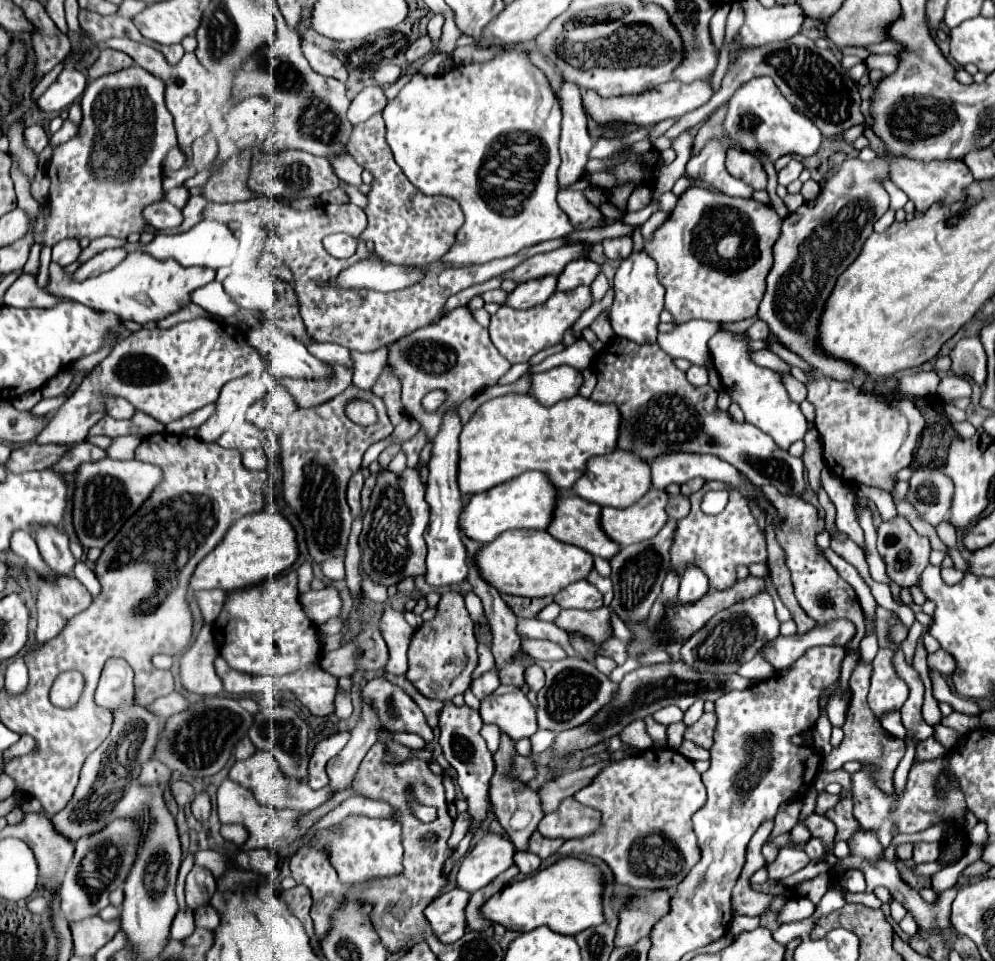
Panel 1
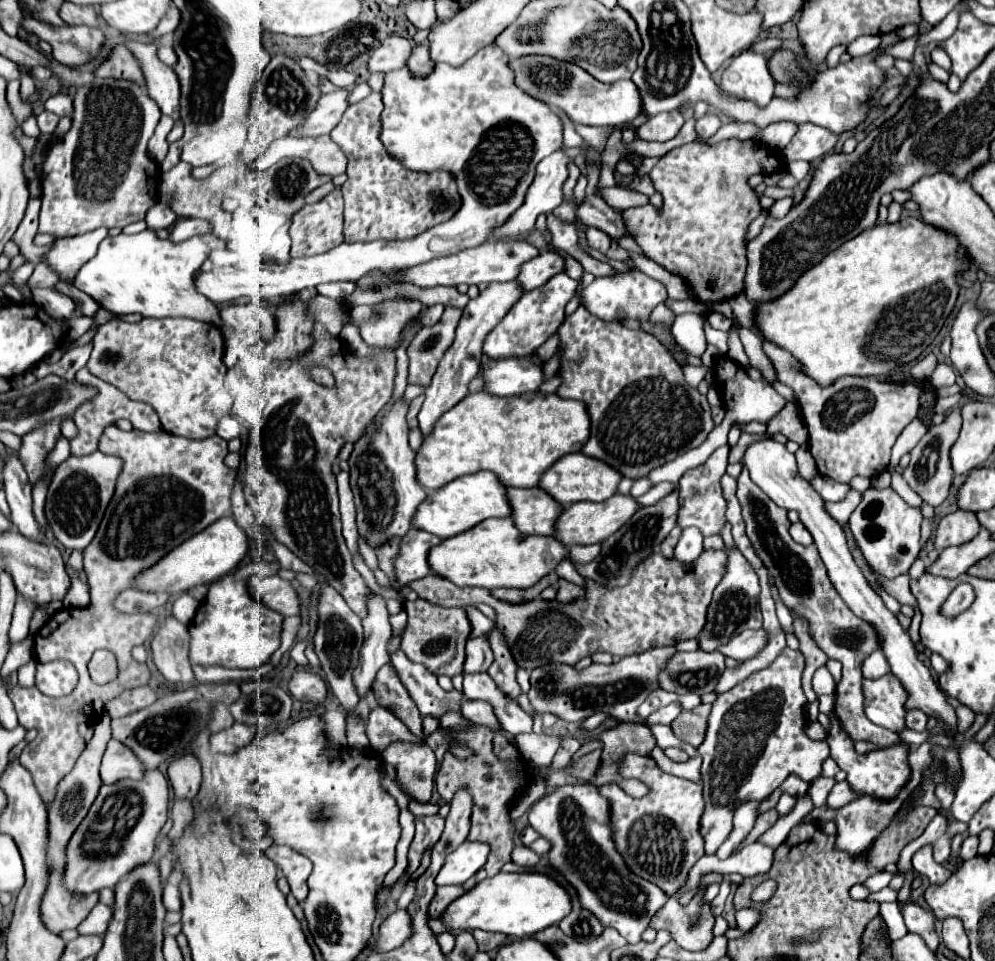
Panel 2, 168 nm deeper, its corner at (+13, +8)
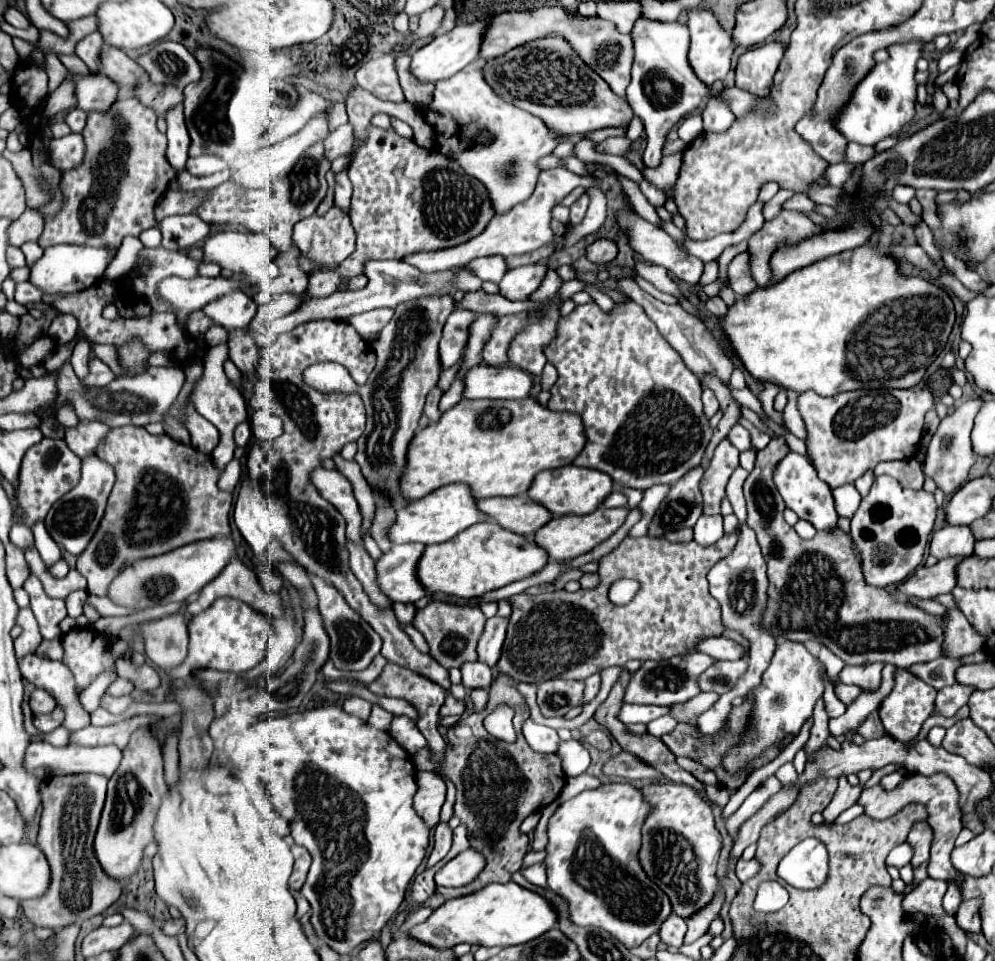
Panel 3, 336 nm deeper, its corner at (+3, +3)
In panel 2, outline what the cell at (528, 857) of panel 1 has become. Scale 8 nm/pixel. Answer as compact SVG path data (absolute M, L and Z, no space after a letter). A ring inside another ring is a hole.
M517 843L517 847L513 849L511 857L513 857L513 863L517 863L521 867L535 867L539 863L539 855L533 853L529 847L525 847L521 843Z

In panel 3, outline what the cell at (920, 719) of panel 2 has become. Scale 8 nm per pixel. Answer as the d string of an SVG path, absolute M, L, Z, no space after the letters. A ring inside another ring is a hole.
M953 684L953 686L941 688L941 690L937 692L933 716L953 718L953 716L957 714L957 710L959 710L963 704L967 704L971 692L973 692L973 688L971 688L971 686L963 686L963 684Z

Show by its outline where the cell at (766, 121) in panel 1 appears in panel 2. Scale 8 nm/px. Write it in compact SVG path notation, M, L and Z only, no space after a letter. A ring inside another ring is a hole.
M745 49L731 59L727 69L723 71L721 85L723 91L731 95L747 97L751 101L757 101L757 105L767 105L773 99L775 81L769 73L765 55L753 49Z

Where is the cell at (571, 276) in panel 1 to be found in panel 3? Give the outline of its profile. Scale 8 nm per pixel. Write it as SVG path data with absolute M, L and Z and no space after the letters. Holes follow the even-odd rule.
M545 262L513 268L501 280L499 294L509 300L527 300L533 294L533 290L537 290L537 286L541 286L547 270L549 270L549 266Z

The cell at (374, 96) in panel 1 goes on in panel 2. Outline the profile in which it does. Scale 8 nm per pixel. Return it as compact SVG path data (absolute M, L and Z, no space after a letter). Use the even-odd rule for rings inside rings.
M335 89L333 93L321 95L315 109L305 117L305 121L289 131L291 137L319 137L331 133L331 129L339 123L339 117L347 109L349 89Z

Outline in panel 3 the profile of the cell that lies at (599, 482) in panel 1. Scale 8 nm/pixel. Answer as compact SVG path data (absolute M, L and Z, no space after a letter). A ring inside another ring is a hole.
M575 464L557 468L557 470L545 470L539 472L527 492L527 496L545 508L549 508L555 516L565 516L565 514L589 514L597 510L605 498L613 492L615 484L607 474L601 474L601 470L589 470L581 468Z

